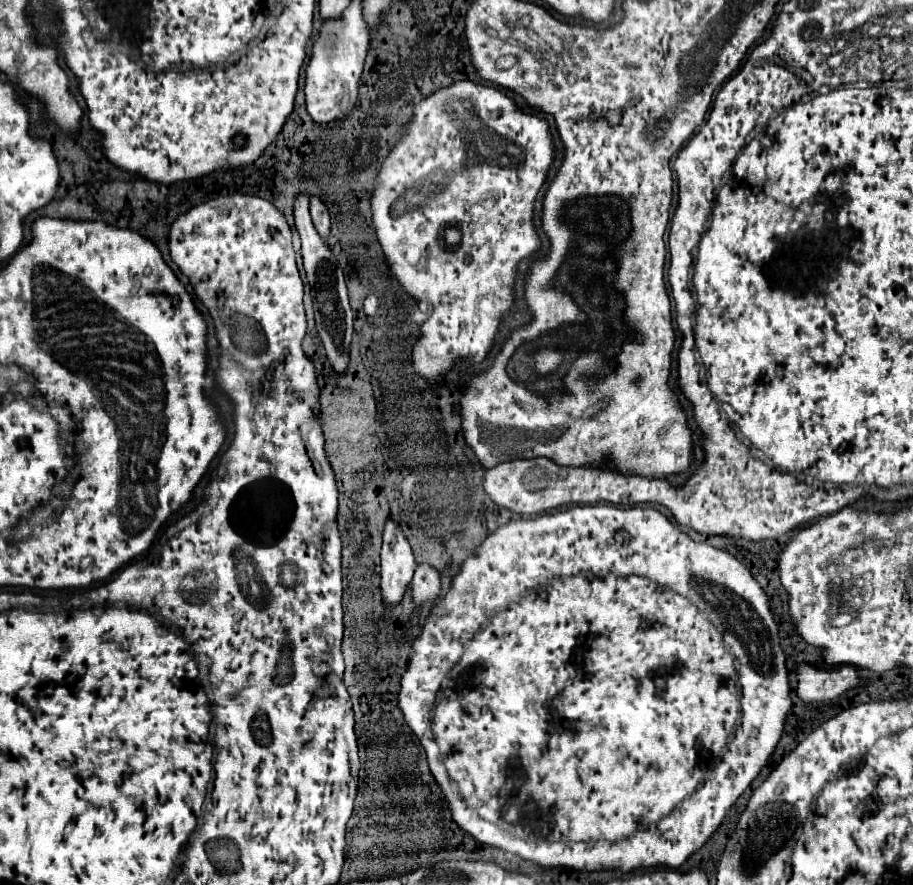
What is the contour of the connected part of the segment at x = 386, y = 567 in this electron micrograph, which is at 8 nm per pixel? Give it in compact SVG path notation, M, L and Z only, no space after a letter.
M387 520L383 532L383 550L381 550L381 596L383 604L395 606L403 600L403 594L415 572L415 558L409 542L403 538L395 520Z

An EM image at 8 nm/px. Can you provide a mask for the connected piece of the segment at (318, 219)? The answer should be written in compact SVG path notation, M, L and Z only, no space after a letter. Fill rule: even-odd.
M311 196L311 220L313 220L315 230L327 242L327 238L329 238L329 212L327 212L327 206L317 196Z

